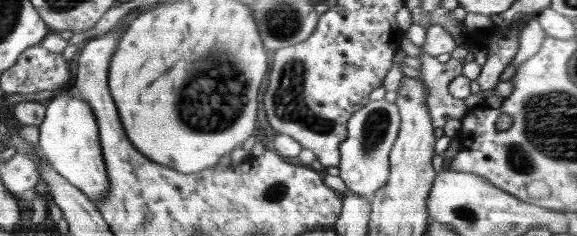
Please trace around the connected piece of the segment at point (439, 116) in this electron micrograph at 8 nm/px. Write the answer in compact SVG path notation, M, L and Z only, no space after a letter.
M424 49L420 60L422 81L428 88L428 112L432 116L433 127L441 132L449 119L460 120L470 111L462 99L457 99L448 92L449 82L462 74L464 62L451 57L448 62L441 63Z

